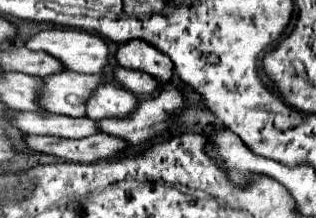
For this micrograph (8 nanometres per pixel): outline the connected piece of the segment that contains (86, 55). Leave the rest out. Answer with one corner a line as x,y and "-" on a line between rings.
47,28
31,36
25,48
47,52
59,60
63,68
81,74
99,74
107,62
107,44
97,34
83,30

